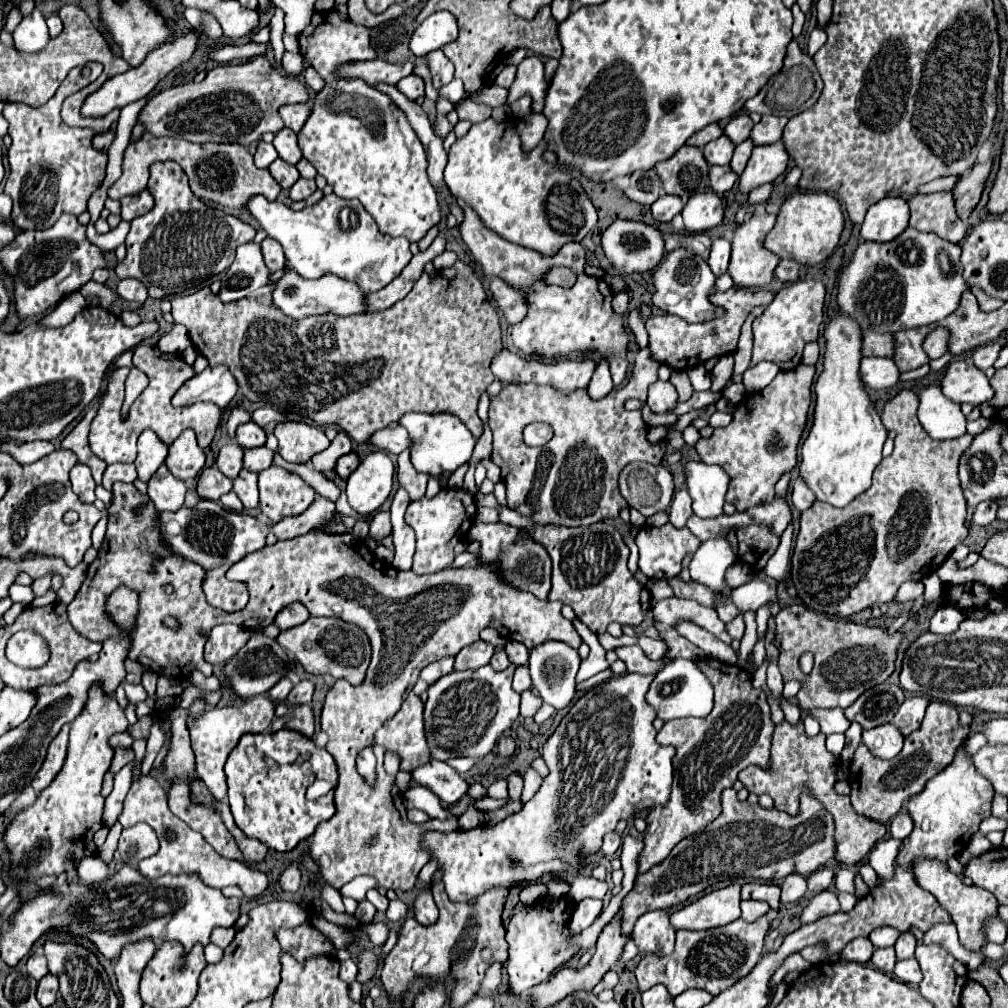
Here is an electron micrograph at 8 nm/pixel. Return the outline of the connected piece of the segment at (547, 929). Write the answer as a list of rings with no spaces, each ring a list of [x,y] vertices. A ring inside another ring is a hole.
[[[564,896],[556,902],[540,900],[536,906],[522,908],[516,916],[512,916],[506,928],[506,942],[508,942],[506,970],[512,994],[522,994],[536,984],[546,982],[558,966],[562,966],[576,954],[576,948],[568,944],[568,940],[572,938],[572,932],[568,930],[570,914],[572,914],[572,902]]]

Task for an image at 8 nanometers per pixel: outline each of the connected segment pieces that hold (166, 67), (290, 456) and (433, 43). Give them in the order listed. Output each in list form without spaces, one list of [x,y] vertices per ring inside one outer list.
[[[194,32],[194,34],[186,34],[186,36],[182,36],[182,38],[176,38],[176,40],[172,40],[172,42],[166,42],[166,44],[162,44],[160,48],[152,50],[140,66],[130,68],[130,70],[124,72],[124,74],[118,74],[118,76],[108,78],[98,90],[94,90],[94,92],[84,100],[80,114],[82,114],[84,118],[100,118],[100,116],[106,116],[108,112],[112,112],[114,108],[122,108],[122,106],[126,106],[126,104],[130,104],[130,102],[136,102],[136,100],[140,100],[140,98],[146,98],[146,96],[152,92],[152,88],[158,84],[158,80],[166,78],[172,70],[180,68],[180,66],[192,56],[192,52],[196,50],[196,40],[198,40],[198,34]]]
[[[280,422],[274,428],[274,436],[278,438],[278,454],[294,464],[308,462],[314,454],[330,446],[322,428],[302,422]]]
[[[434,12],[430,14],[412,34],[410,52],[414,56],[426,56],[432,50],[442,48],[444,44],[458,38],[458,24],[450,12]]]

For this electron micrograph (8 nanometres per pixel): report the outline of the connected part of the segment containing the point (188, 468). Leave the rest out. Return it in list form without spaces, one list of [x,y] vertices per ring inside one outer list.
[[[184,430],[184,434],[180,434],[170,444],[170,452],[168,452],[168,458],[166,458],[166,466],[168,466],[168,470],[176,478],[190,480],[190,478],[198,476],[198,472],[202,470],[204,462],[206,462],[206,456],[198,448],[196,434],[192,430]]]

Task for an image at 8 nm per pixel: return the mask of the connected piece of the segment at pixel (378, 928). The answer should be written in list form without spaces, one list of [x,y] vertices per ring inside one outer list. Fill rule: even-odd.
[[[368,922],[368,924],[362,924],[360,928],[368,934],[374,948],[380,948],[388,938],[388,926],[384,922]]]

